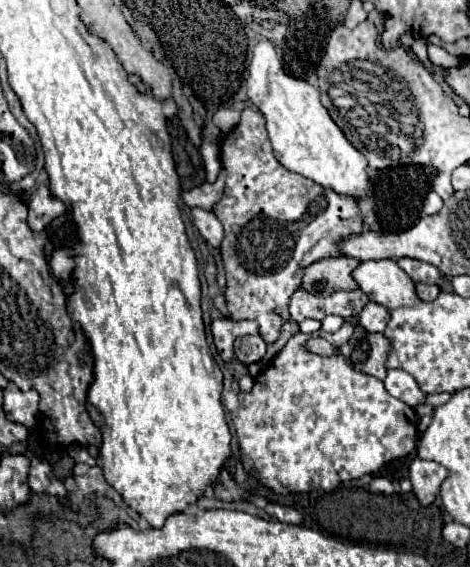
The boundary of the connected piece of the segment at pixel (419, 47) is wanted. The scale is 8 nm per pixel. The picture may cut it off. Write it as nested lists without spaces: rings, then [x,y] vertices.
[[[423,37],[417,38],[415,42],[412,45],[412,50],[413,52],[417,55],[417,57],[420,59],[420,61],[423,63],[424,67],[431,73],[432,75],[434,74],[434,68],[432,66],[432,63],[428,59],[427,55],[427,42],[424,40]]]

